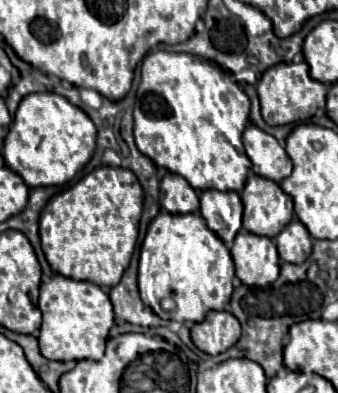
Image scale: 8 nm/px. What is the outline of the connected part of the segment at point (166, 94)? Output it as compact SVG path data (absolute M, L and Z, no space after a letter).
M153 51L143 59L135 105L135 143L155 165L189 181L197 191L241 191L251 169L241 133L249 123L249 97L217 63L189 53Z

